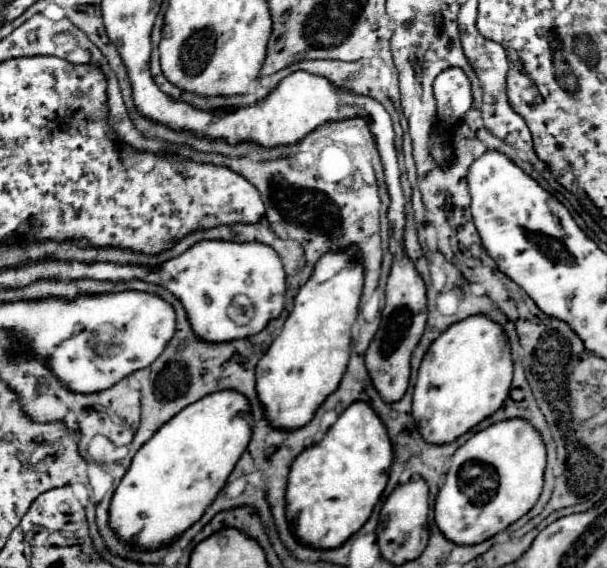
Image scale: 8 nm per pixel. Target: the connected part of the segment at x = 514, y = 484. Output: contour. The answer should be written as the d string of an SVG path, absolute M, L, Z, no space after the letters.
M521 418L497 422L473 434L451 458L447 480L435 500L435 524L441 534L457 546L475 546L503 532L507 526L525 516L537 502L543 488L545 446L539 432Z

